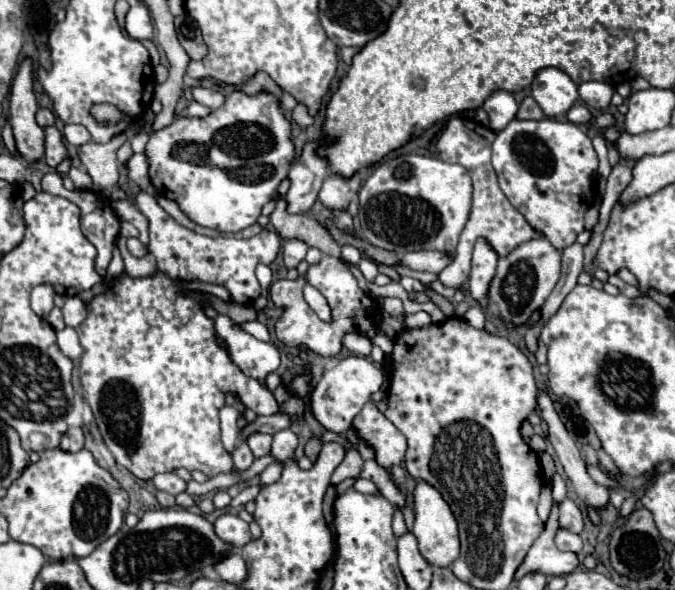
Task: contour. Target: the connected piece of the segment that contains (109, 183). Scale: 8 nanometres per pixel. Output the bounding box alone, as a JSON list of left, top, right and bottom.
[78,134,126,196]

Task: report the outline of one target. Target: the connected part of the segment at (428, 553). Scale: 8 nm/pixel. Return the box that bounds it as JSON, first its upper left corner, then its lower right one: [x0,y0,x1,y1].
[412,480,460,566]

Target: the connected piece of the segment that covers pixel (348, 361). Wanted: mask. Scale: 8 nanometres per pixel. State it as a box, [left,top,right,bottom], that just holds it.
[310,356,384,434]

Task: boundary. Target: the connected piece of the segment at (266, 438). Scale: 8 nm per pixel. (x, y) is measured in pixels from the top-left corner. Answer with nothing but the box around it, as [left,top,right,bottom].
[246,432,272,458]

